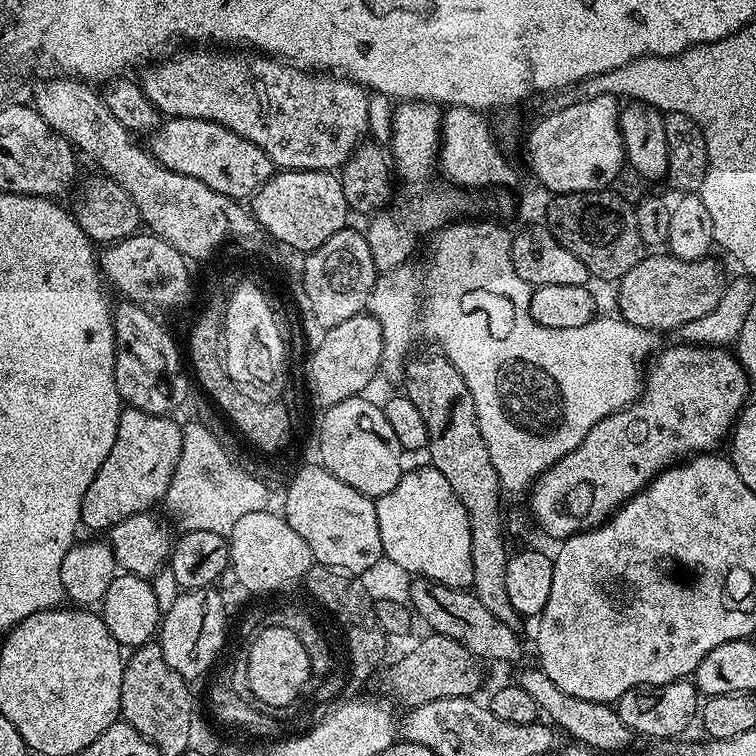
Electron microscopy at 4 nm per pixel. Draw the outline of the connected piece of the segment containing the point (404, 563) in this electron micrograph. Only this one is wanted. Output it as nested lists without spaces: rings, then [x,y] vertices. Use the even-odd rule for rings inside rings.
[[[425,466],[425,468],[409,467],[405,471],[404,477],[398,482],[398,486],[394,486],[394,490],[390,490],[390,494],[376,500],[376,513],[378,514],[378,534],[382,538],[382,550],[387,560],[398,562],[398,566],[402,566],[402,570],[406,570],[413,577],[431,580],[434,584],[445,584],[451,588],[462,589],[467,589],[471,585],[474,578],[474,566],[470,562],[470,518],[466,514],[458,494],[454,494],[454,490],[450,490],[450,482],[446,482],[446,478],[442,478],[442,474],[437,468],[431,466]]]

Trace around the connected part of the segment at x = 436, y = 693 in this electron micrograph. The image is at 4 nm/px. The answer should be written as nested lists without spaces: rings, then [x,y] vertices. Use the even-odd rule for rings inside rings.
[[[428,634],[425,640],[418,641],[416,648],[410,649],[397,664],[386,668],[378,676],[381,690],[389,696],[389,701],[397,700],[400,704],[408,704],[404,706],[409,709],[426,702],[438,702],[438,698],[475,697],[484,680],[484,672],[480,669],[483,668],[481,661],[470,654],[466,646],[454,642],[454,638],[435,634]]]

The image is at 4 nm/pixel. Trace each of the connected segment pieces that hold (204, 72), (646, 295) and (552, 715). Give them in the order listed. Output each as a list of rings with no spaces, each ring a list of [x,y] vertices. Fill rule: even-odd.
[[[212,46],[185,48],[188,48],[185,52],[176,50],[149,63],[143,69],[144,77],[139,77],[141,90],[161,117],[202,118],[218,122],[234,130],[234,134],[254,142],[254,146],[265,152],[277,169],[289,172],[339,170],[369,135],[369,89],[343,74],[305,70],[252,50],[217,50]]]
[[[671,254],[645,255],[643,260],[618,281],[616,304],[620,307],[619,319],[657,334],[679,330],[686,322],[710,314],[724,293],[726,275],[713,258],[679,260]]]
[[[538,666],[526,669],[518,677],[518,683],[522,690],[526,690],[526,694],[530,694],[530,698],[534,698],[541,713],[563,735],[565,732],[566,735],[573,736],[578,743],[585,744],[588,748],[597,748],[600,752],[620,752],[633,743],[631,740],[634,740],[634,733],[626,726],[626,722],[622,722],[622,718],[618,718],[612,704],[574,698],[574,694],[566,694],[566,690],[558,690],[558,686],[554,686],[554,682],[550,682],[548,675]]]

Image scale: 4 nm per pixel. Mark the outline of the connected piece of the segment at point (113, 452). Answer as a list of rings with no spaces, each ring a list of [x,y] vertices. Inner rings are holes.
[[[125,407],[121,411],[114,446],[110,446],[110,454],[106,454],[106,462],[102,462],[94,482],[90,482],[82,498],[80,523],[85,529],[88,527],[110,530],[118,522],[139,512],[155,509],[155,504],[159,505],[163,501],[170,486],[170,478],[174,478],[174,466],[178,466],[178,458],[182,454],[184,429],[179,423],[176,425],[174,421],[172,416],[146,414],[137,408]]]

